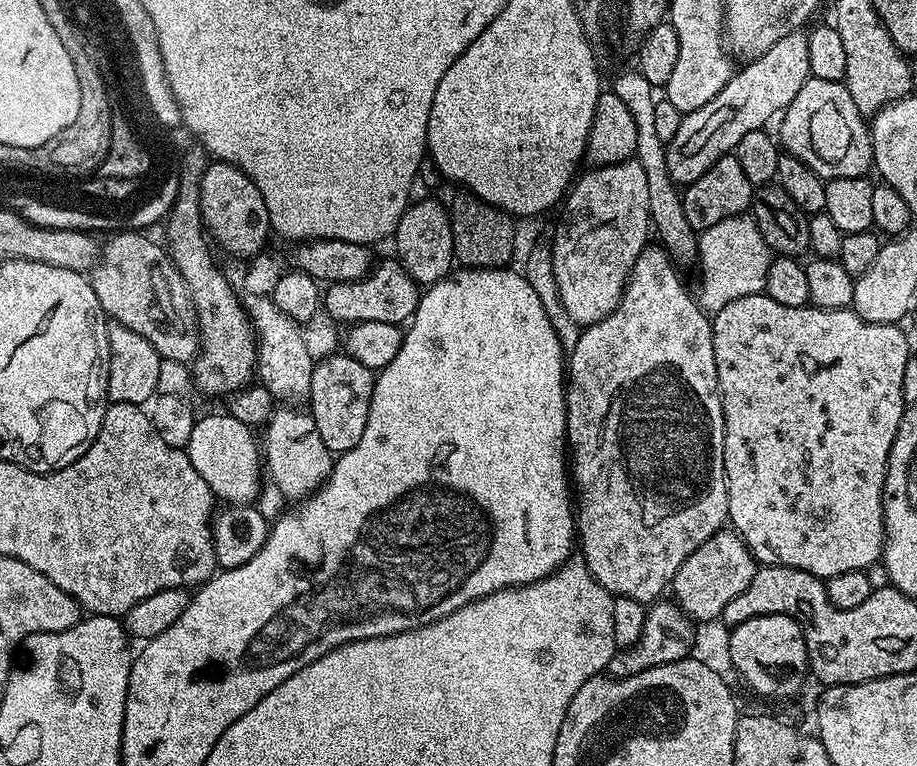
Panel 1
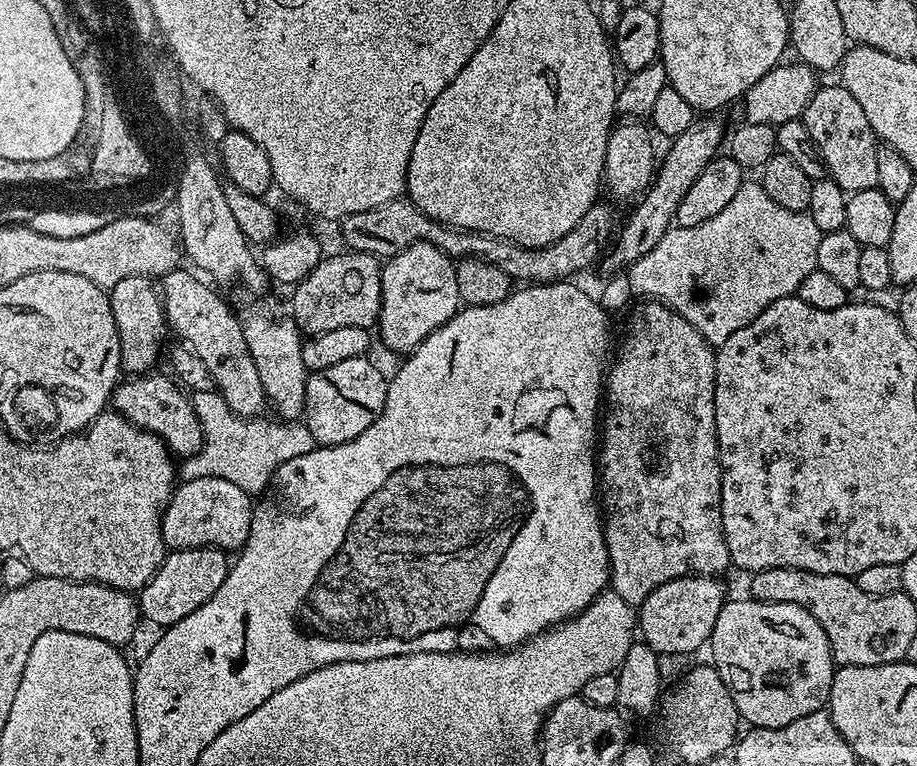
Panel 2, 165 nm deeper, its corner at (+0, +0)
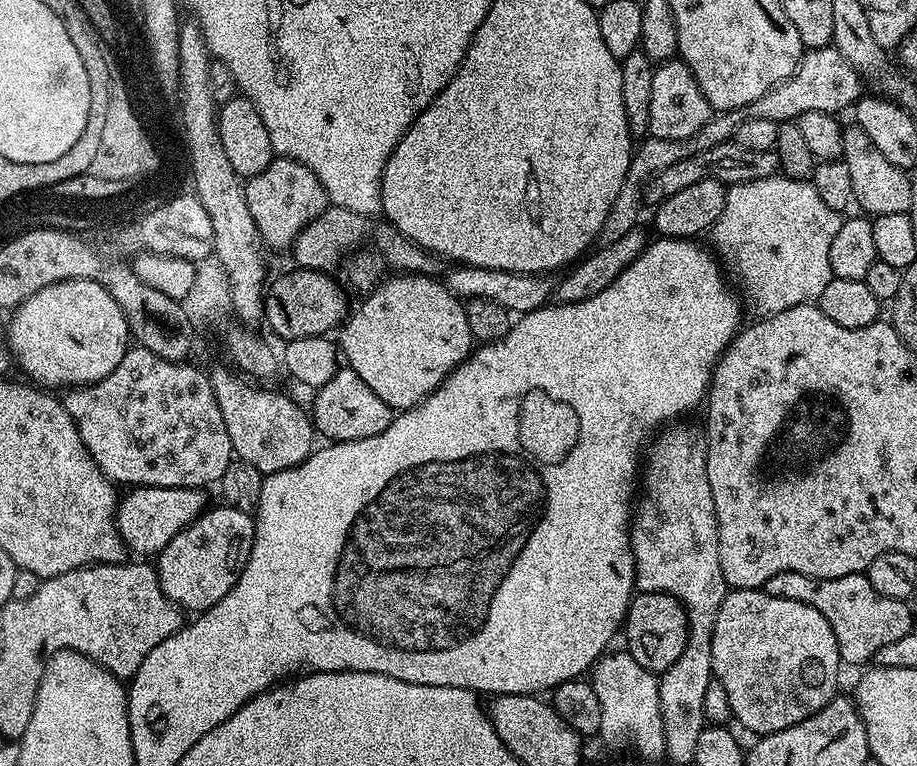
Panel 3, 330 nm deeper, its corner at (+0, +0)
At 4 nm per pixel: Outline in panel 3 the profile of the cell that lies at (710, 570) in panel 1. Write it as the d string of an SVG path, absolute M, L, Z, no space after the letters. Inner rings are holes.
M640 592L633 595L632 604L628 608L628 616L624 620L622 636L628 639L626 650L638 662L638 666L646 666L646 670L657 674L664 672L686 650L688 641L688 613L683 604L670 594L661 592Z

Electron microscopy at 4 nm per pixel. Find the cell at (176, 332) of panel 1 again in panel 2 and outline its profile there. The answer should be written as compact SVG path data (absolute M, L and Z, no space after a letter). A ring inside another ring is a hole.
M178 266L173 272L167 272L162 277L162 299L164 301L164 318L169 329L172 328L181 336L183 343L192 348L202 358L206 370L210 370L215 387L220 396L239 416L256 418L260 411L266 408L266 397L262 382L258 382L258 369L254 366L254 358L250 358L250 346L246 346L246 334L241 317L232 313L232 308L215 292L217 289L211 283L203 284L201 277L195 271L183 272L183 267Z

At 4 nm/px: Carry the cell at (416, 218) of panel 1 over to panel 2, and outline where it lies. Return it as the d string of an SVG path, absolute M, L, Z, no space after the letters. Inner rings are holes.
M430 242L411 244L398 255L387 257L380 270L382 306L378 321L379 343L381 340L392 352L407 354L443 326L462 304L455 270L453 260Z

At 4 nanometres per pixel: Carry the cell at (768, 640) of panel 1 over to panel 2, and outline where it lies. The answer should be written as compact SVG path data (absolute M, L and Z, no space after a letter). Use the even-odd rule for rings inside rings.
M725 599L710 641L711 663L726 682L741 721L753 728L781 728L821 711L828 703L834 661L826 632L797 604Z

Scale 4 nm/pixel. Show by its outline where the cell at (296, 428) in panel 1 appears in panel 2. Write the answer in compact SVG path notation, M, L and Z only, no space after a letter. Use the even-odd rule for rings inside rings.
M256 308L242 320L246 334L246 346L250 346L250 358L258 369L258 382L262 382L264 395L270 408L284 422L296 422L304 415L306 382L309 370L302 362L302 333L292 321L291 315L275 316L270 309Z

